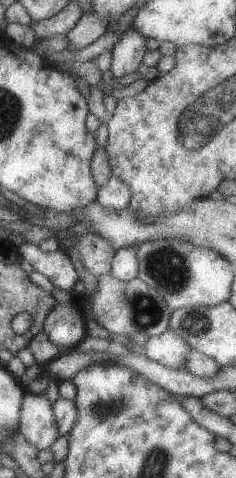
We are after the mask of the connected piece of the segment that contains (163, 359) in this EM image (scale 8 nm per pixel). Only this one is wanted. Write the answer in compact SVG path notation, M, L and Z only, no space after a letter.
M173 330L164 331L158 336L151 336L141 347L141 353L149 359L171 369L187 370L185 357L189 351L191 347L187 341L181 339Z

